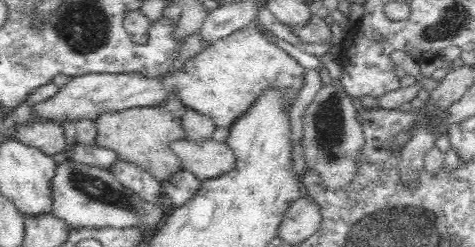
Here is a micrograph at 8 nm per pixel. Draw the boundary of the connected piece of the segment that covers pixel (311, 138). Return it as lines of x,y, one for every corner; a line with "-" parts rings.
332,81
318,89
314,101
304,111
302,142
307,171
316,171
329,191
340,191
350,185
358,171
365,138
357,110
340,81
337,84

